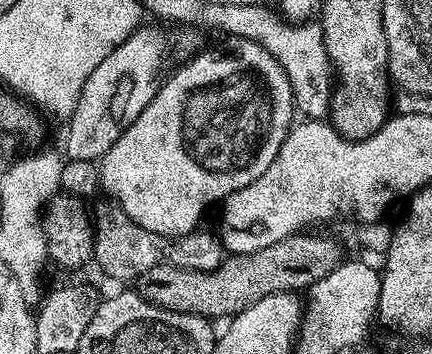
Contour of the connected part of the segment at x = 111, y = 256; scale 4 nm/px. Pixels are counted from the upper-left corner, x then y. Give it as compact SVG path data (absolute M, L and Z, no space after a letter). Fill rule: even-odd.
M111 198L97 199L94 210L94 231L96 233L95 267L100 267L112 280L135 281L150 266L161 263L168 252L165 237L156 236L150 230L138 226L122 210L122 206ZM100 200L100 201L99 201Z

